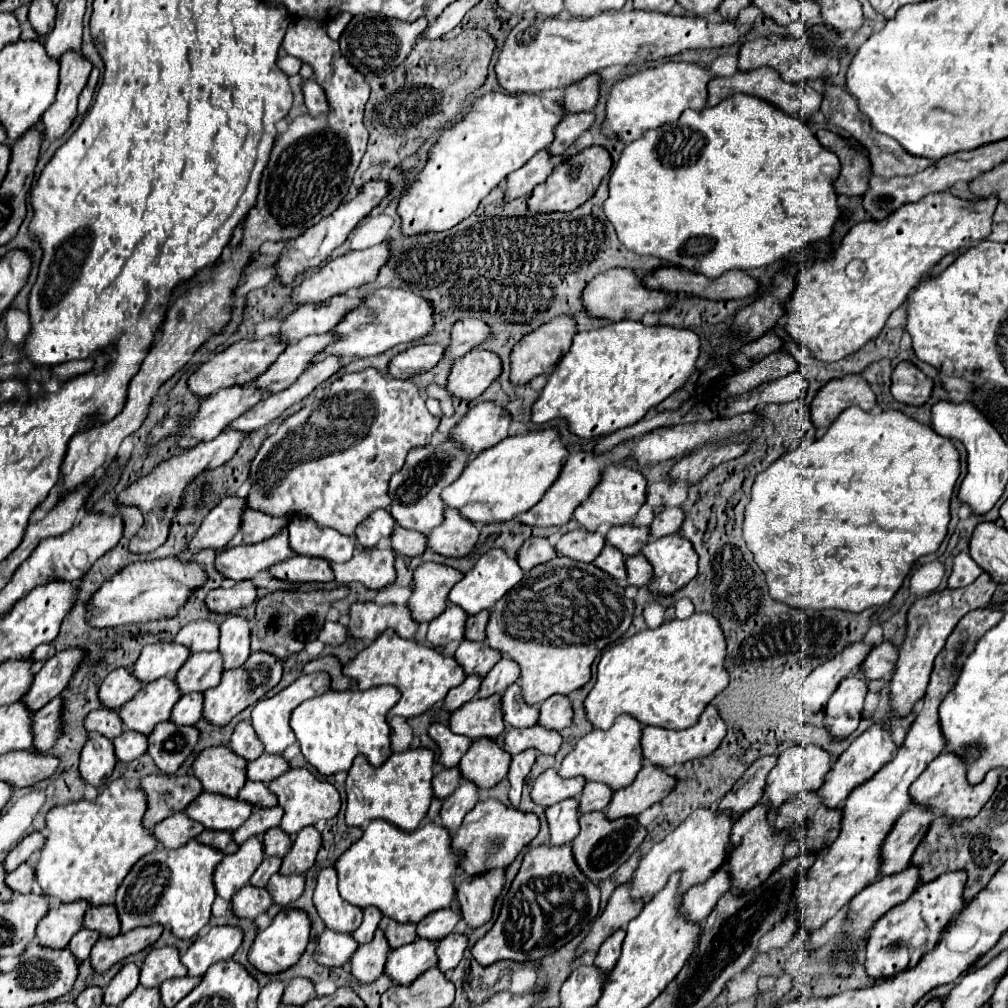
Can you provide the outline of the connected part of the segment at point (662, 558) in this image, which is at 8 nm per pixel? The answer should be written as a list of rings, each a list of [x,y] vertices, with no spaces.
[[[678,532],[662,538],[650,538],[642,554],[648,556],[654,566],[654,578],[648,586],[660,596],[676,592],[696,576],[698,554],[692,542]]]

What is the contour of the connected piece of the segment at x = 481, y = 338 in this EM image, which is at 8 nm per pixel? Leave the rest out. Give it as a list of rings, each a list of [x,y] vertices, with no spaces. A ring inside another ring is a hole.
[[[478,318],[458,320],[452,328],[452,344],[446,348],[446,356],[462,358],[466,352],[486,342],[488,336],[492,336],[492,328],[486,322]]]

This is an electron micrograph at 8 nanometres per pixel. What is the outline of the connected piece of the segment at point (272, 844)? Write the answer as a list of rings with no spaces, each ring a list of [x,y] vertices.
[[[278,826],[270,828],[262,840],[266,846],[266,856],[286,856],[286,852],[292,848],[292,836]]]

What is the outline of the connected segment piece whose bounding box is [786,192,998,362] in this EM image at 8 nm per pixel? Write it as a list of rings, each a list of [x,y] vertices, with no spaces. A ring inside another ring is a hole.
[[[936,192],[918,202],[902,204],[886,220],[854,224],[832,256],[816,260],[800,276],[792,300],[786,304],[790,314],[788,332],[824,362],[836,362],[860,350],[882,332],[892,310],[906,300],[934,264],[946,254],[966,250],[974,246],[974,242],[990,236],[996,204],[996,196],[972,202],[950,192]],[[856,258],[866,264],[866,272],[862,278],[852,280],[846,274],[846,266]]]

